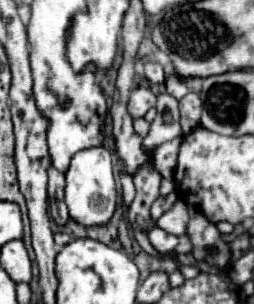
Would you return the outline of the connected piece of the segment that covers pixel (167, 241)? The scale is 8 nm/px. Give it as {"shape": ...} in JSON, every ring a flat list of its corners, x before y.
{"shape":[[157,226,151,228,151,230,147,232,147,236,149,236,149,242,153,244,153,248,155,248,157,252,161,252,161,254,173,252,175,246,179,244,179,238,177,238,177,236,167,234,165,230,161,230,161,228,157,228]]}

